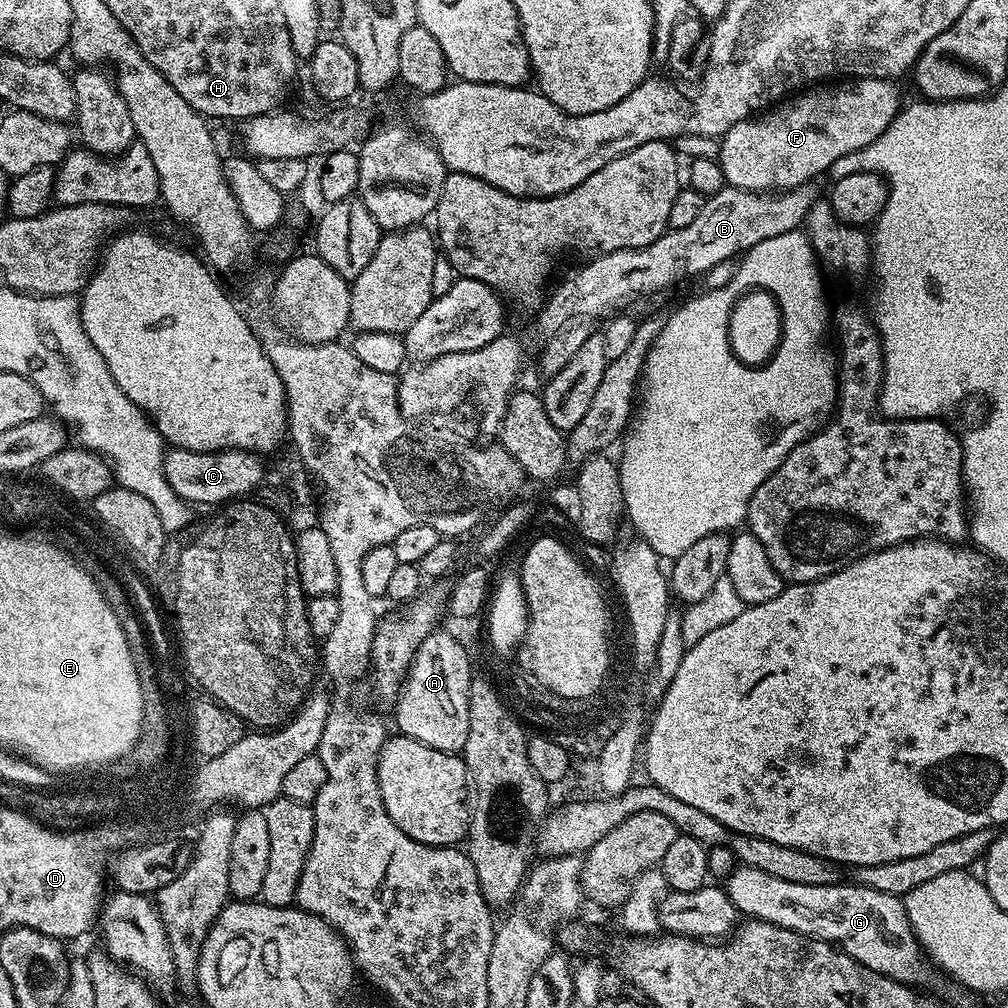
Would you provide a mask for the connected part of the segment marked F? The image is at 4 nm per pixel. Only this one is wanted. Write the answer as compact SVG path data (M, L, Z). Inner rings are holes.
M852 78L847 82L832 82L827 86L812 86L807 90L801 91L799 94L793 94L780 101L779 104L759 113L759 115L750 116L747 120L738 122L734 126L730 126L730 130L719 141L720 153L718 159L720 161L720 169L724 175L724 182L727 187L741 188L747 192L762 192L765 194L775 194L777 192L787 192L790 188L797 188L803 184L815 181L815 176L823 174L827 168L835 166L839 160L844 160L847 156L855 157L866 146L870 146L870 142L874 142L886 130L886 126L890 126L890 122L900 113L902 107L902 99L900 100L900 88L896 80L883 80L882 78Z

